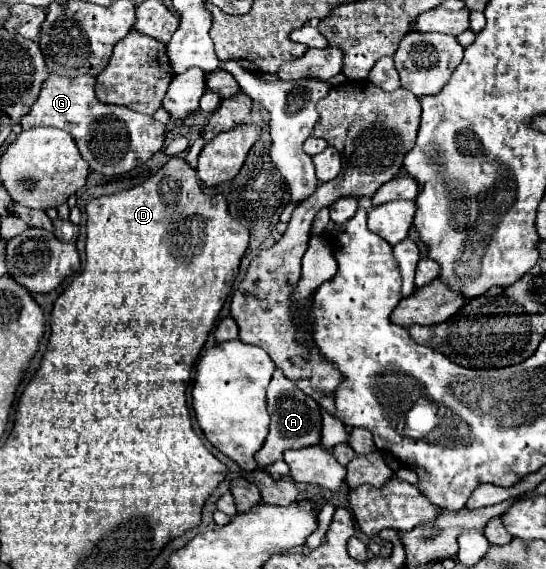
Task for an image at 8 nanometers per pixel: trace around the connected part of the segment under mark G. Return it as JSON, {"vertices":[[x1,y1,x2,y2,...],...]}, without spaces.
{"vertices":[[49,75,41,85,41,95,31,111,19,121,23,129,57,127,73,135,89,169,99,175,121,175,151,159,165,141,167,127,153,121,151,115,135,113,127,107,105,105,95,97,95,77,59,77]]}

